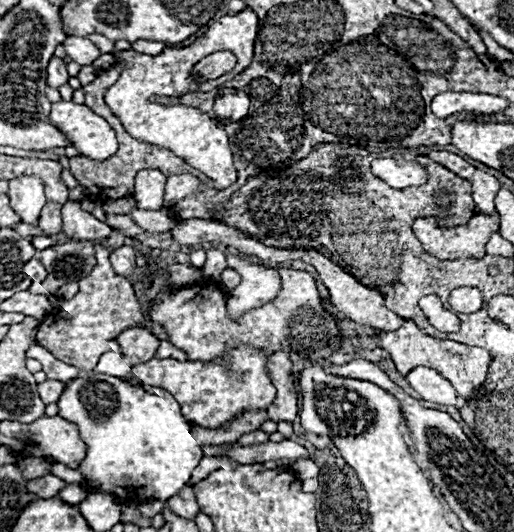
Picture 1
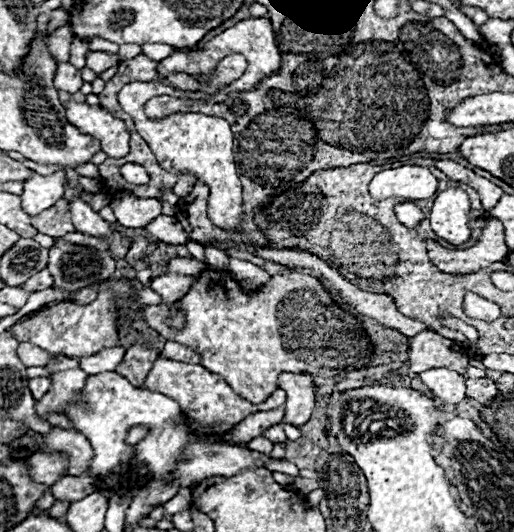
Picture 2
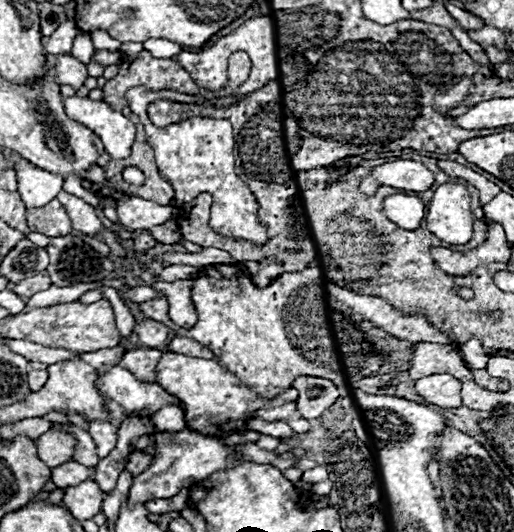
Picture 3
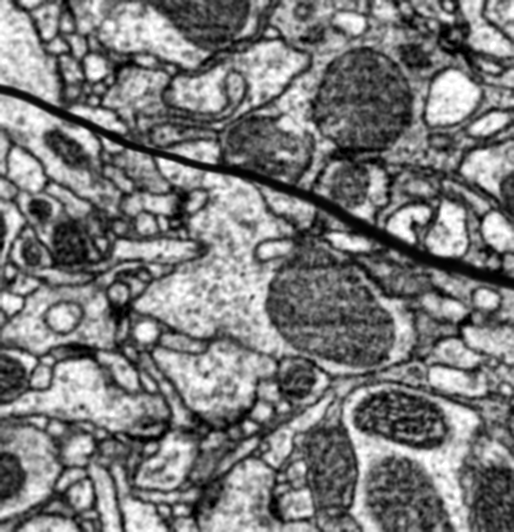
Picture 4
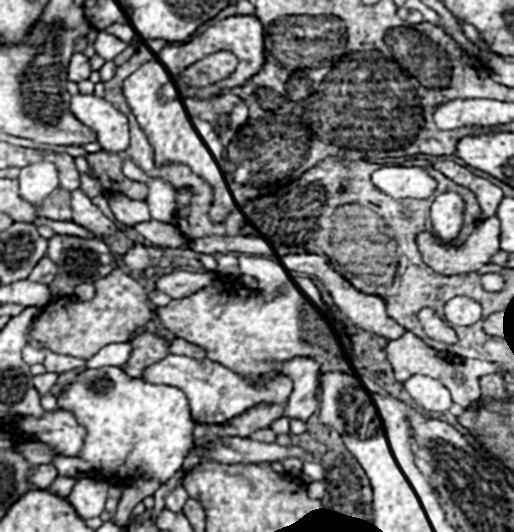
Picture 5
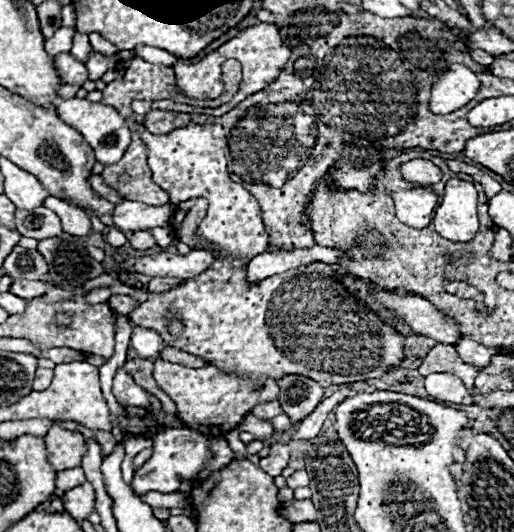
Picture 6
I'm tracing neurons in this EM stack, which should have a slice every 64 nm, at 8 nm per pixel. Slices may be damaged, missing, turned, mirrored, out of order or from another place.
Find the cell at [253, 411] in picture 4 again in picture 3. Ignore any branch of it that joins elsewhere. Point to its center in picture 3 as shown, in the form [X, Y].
[279, 430]

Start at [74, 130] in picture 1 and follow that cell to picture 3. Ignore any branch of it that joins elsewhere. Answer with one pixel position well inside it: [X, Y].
[119, 134]

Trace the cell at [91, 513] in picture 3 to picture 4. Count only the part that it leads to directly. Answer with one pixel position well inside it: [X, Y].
[81, 497]

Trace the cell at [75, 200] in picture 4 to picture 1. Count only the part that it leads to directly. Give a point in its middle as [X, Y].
[79, 226]

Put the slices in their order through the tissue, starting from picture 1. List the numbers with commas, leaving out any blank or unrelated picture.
1, 5, 2, 3, 6, 4

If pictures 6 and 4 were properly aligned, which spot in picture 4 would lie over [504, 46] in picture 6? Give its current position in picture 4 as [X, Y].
[503, 50]

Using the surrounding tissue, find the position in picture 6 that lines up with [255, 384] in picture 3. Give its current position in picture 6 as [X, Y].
[242, 388]

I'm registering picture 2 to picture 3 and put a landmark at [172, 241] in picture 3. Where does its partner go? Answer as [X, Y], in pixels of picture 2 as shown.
[169, 238]

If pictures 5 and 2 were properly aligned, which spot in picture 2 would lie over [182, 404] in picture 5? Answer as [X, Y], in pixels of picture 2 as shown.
[180, 414]

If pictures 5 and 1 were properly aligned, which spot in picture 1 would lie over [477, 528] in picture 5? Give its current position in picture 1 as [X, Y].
[482, 529]

